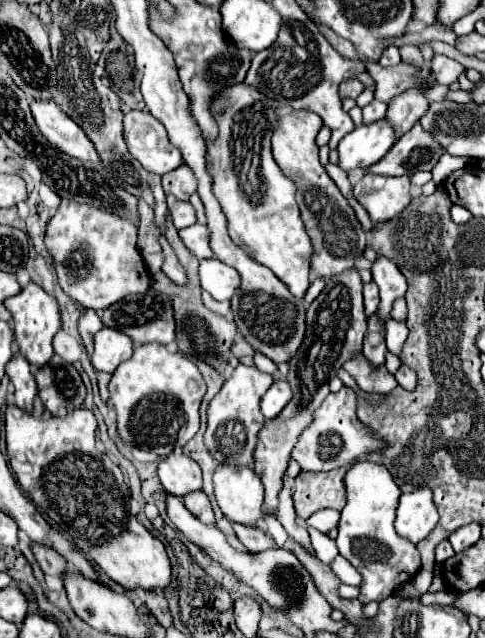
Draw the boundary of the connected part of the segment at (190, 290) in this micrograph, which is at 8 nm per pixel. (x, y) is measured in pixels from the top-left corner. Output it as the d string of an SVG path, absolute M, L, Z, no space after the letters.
M167 212L165 216L165 238L167 242L171 244L171 248L175 250L181 266L187 270L187 286L175 286L163 272L157 272L151 276L151 286L163 294L167 294L173 302L173 310L175 310L175 322L177 322L177 346L183 354L189 354L189 356L195 356L203 362L207 362L209 366L213 366L221 376L227 376L229 372L229 362L227 362L227 354L231 352L231 346L235 342L235 336L237 336L237 326L235 322L211 312L205 308L205 304L201 302L201 284L199 284L199 274L197 274L197 266L199 266L199 260L185 248L185 244L181 242L173 222L171 222L171 216Z

